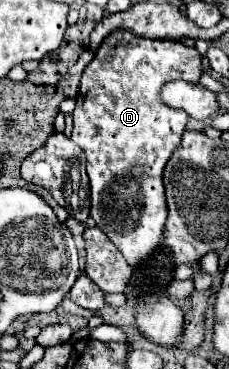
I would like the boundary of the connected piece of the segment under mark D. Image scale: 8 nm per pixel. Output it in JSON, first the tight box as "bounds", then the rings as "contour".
{"bounds":[71,30,201,274],"contour":[[[115,30],[109,34],[81,76],[77,108],[73,112],[71,140],[87,156],[87,176],[91,180],[91,218],[95,220],[97,228],[101,228],[117,246],[117,250],[133,268],[133,274],[139,274],[139,270],[147,266],[145,258],[151,258],[151,254],[155,254],[153,250],[163,242],[161,234],[167,218],[167,204],[161,176],[171,152],[179,146],[187,124],[187,114],[167,108],[159,98],[159,90],[165,82],[175,78],[199,80],[199,76],[201,54],[197,48],[189,48],[183,46],[183,42],[173,40],[141,38],[127,30]]]}

